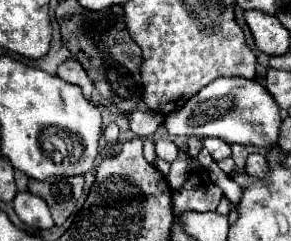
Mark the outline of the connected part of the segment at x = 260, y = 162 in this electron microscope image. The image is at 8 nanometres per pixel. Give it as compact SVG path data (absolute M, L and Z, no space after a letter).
M250 154L246 160L246 172L250 176L262 178L266 174L266 158L262 154Z

